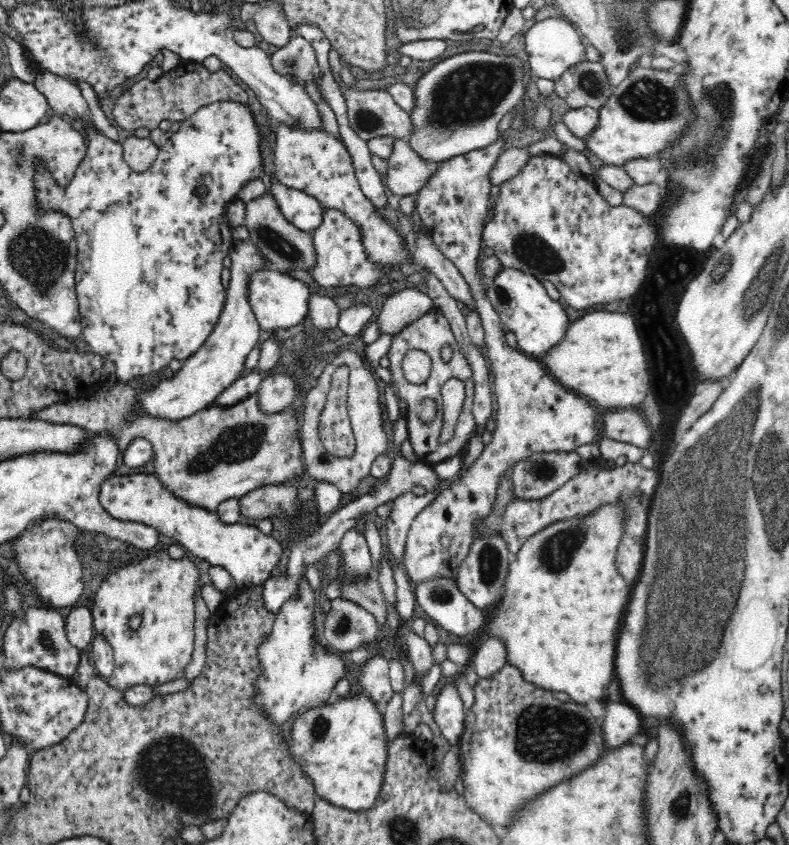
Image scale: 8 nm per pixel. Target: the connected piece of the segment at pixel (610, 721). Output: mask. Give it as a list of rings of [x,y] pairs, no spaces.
[[[604,702],[604,742],[606,746],[619,747],[628,742],[632,736],[636,736],[642,728],[642,720],[636,714],[634,708],[616,704],[616,702]]]

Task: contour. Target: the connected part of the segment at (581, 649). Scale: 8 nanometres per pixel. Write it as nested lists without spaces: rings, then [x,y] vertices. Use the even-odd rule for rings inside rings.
[[[618,500],[616,504],[606,504],[600,506],[596,512],[588,514],[585,518],[582,516],[574,516],[568,520],[560,520],[554,522],[546,528],[532,535],[521,547],[516,554],[512,554],[512,559],[508,567],[508,576],[504,583],[503,594],[499,601],[486,609],[487,623],[484,632],[470,638],[469,644],[474,651],[478,651],[485,640],[488,638],[499,638],[506,646],[508,653],[508,664],[520,670],[524,681],[532,683],[534,687],[542,688],[548,691],[566,692],[572,700],[576,702],[588,702],[588,700],[602,700],[602,696],[606,696],[606,686],[610,684],[610,680],[614,678],[614,652],[616,652],[616,636],[618,636],[618,628],[622,622],[622,614],[624,608],[628,604],[630,598],[630,586],[626,584],[626,580],[618,574],[615,564],[615,556],[620,544],[623,533],[623,520],[625,519],[625,506],[623,500]]]

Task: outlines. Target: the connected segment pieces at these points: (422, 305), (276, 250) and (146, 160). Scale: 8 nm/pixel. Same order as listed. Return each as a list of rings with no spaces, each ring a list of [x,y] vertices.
[[[395,289],[384,301],[382,311],[377,316],[381,334],[394,334],[401,328],[420,320],[424,314],[435,309],[433,300],[418,289]]]
[[[271,195],[260,196],[256,200],[250,200],[246,204],[246,220],[244,226],[250,233],[250,243],[260,249],[264,258],[269,259],[278,272],[286,273],[286,270],[309,270],[315,265],[316,251],[312,236],[308,231],[302,231],[292,223],[284,219],[282,210],[278,207],[276,199]]]
[[[124,134],[121,143],[123,145],[123,159],[136,173],[146,172],[159,155],[159,147],[150,140],[150,137],[138,138],[136,135]]]

